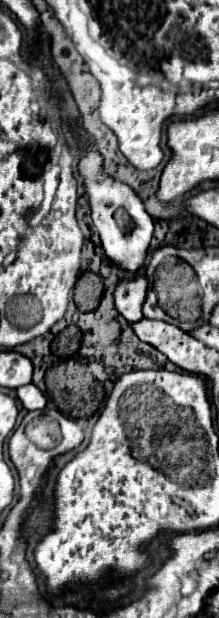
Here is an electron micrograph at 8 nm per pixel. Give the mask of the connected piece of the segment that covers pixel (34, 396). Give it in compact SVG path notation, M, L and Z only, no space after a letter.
M34 384L20 386L16 390L16 394L18 394L18 398L20 398L20 402L24 404L26 410L44 410L48 403L47 397Z

